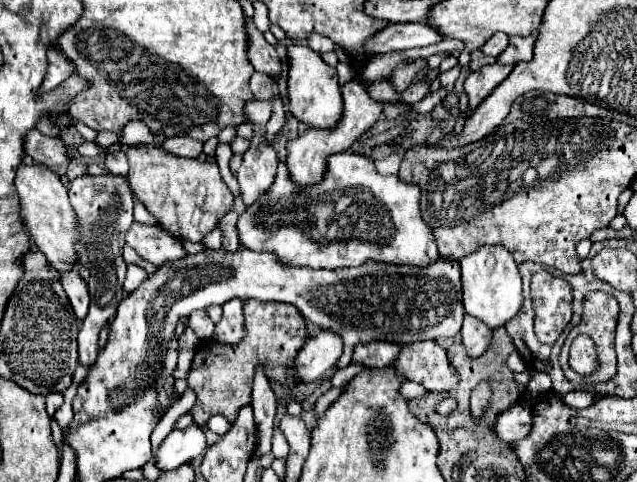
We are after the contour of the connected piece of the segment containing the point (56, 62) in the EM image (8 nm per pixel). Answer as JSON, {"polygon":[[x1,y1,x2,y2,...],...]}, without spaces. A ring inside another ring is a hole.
{"polygon":[[55,48,49,50,47,58,49,58,49,68,47,68,47,74,45,74,45,80,43,80,39,92,57,88,73,72,73,64,63,56,61,50,55,50]]}

